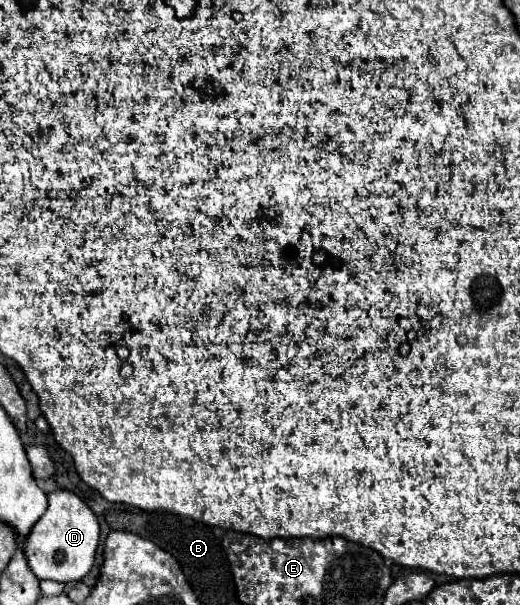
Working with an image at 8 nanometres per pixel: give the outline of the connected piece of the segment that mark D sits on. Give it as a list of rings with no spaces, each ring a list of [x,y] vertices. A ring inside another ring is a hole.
[[[67,489],[51,491],[47,495],[47,501],[49,501],[47,511],[43,513],[43,517],[37,519],[37,523],[25,537],[23,553],[27,557],[29,569],[37,579],[51,579],[59,583],[81,581],[95,561],[99,523],[93,511],[75,493]]]

